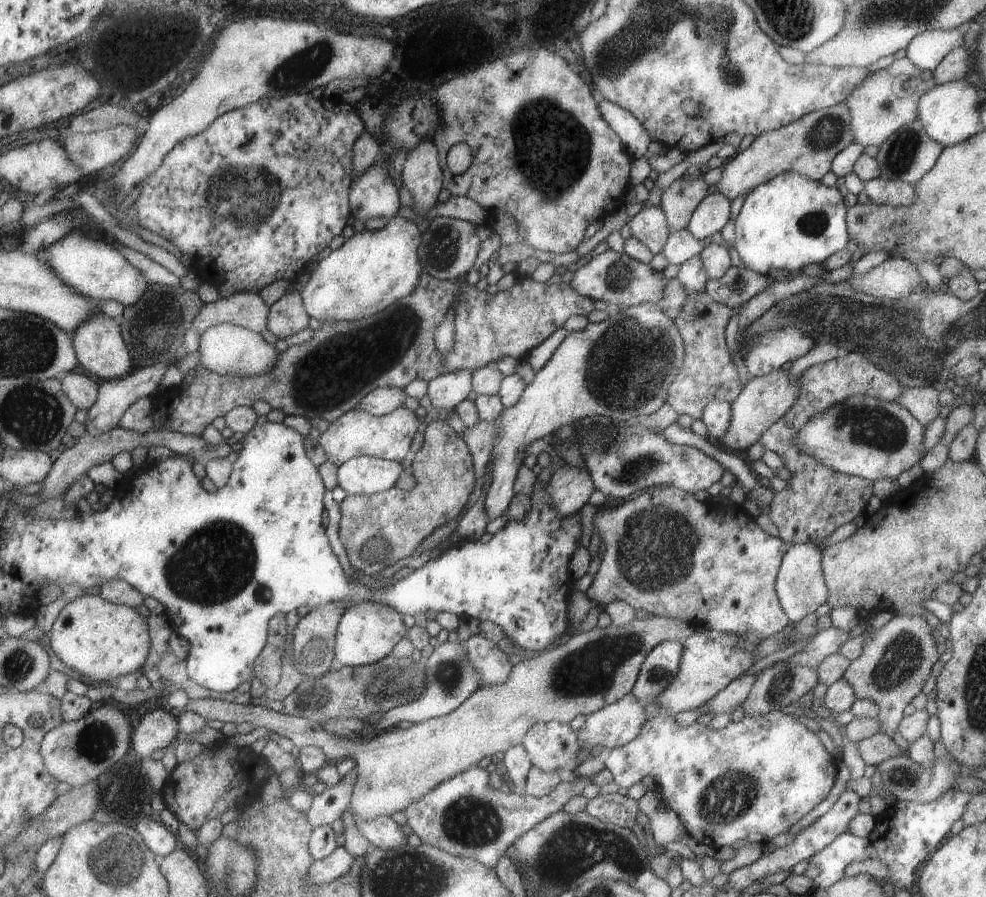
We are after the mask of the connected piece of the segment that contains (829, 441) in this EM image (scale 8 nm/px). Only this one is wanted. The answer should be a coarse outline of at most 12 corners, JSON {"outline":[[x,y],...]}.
{"outline":[[851,395],[794,445],[838,473],[895,480],[924,426],[899,403]]}

